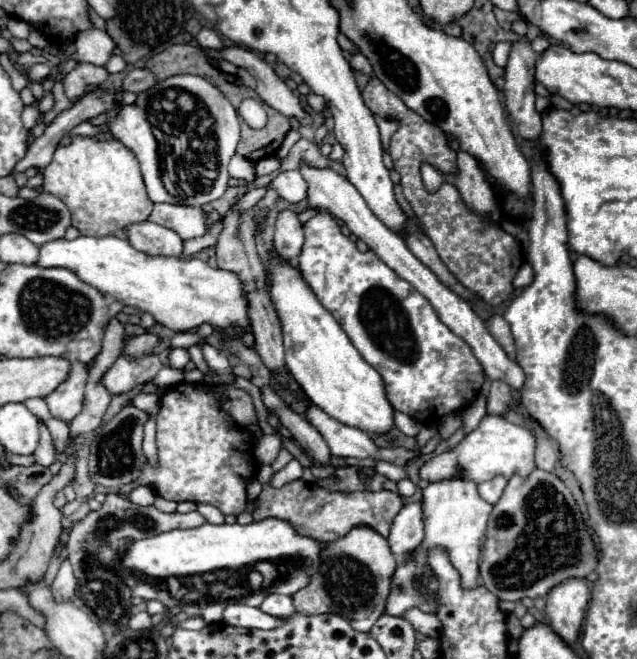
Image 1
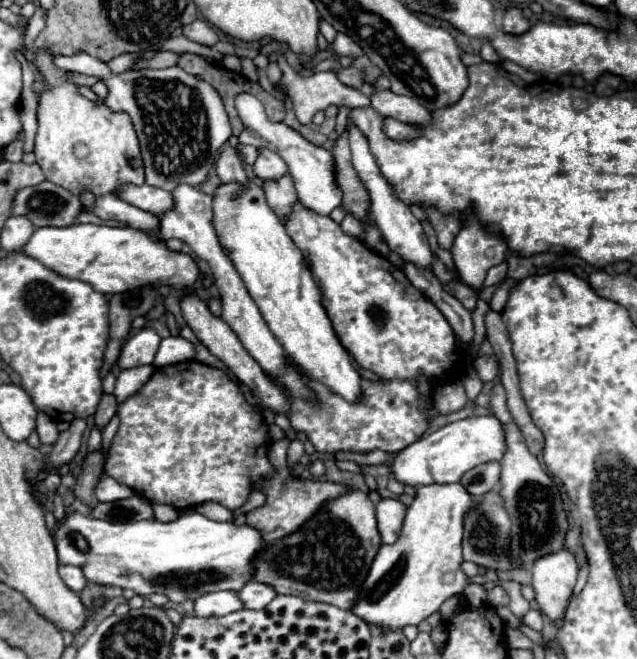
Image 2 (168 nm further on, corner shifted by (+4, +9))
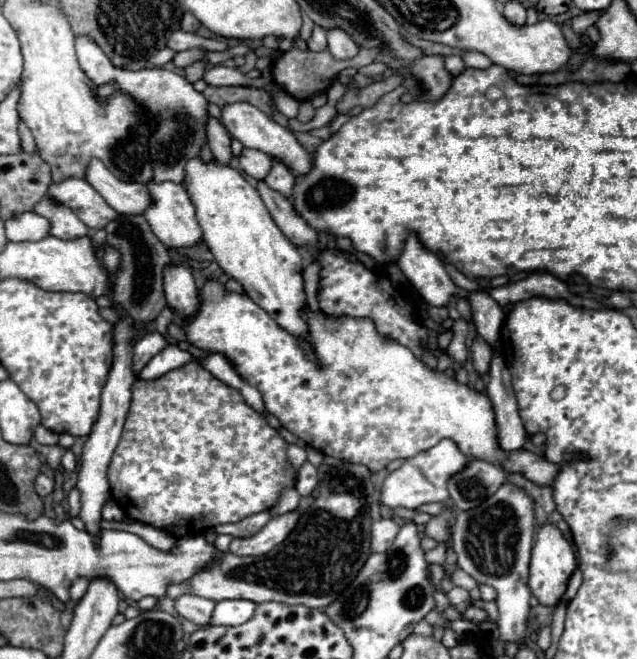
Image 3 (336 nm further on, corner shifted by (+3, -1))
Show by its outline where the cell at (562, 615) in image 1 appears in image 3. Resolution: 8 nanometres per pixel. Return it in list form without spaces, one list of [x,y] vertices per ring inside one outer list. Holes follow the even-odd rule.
[[[545,523],[539,527],[535,543],[533,543],[533,551],[531,551],[531,565],[529,565],[529,589],[531,593],[539,599],[541,605],[557,605],[557,601],[561,599],[561,595],[567,589],[567,581],[571,577],[571,573],[577,567],[577,557],[575,551],[571,547],[571,543],[563,537],[563,533],[551,525]]]

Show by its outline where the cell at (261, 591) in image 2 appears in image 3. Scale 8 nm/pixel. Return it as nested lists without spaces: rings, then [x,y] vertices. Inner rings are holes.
[[[219,601],[215,603],[215,609],[213,609],[213,615],[211,615],[211,621],[209,625],[205,627],[213,627],[213,625],[223,625],[223,627],[235,627],[235,625],[241,625],[245,621],[249,621],[255,613],[255,603],[253,601]]]

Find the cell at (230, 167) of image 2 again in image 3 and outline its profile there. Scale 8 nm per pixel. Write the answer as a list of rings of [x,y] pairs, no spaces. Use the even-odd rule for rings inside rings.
[[[209,117],[209,121],[207,121],[207,145],[211,147],[211,153],[219,163],[225,163],[225,165],[229,163],[231,137],[229,137],[227,129],[215,117]]]

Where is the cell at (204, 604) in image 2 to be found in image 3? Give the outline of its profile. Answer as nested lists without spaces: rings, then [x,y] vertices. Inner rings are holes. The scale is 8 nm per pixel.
[[[181,595],[175,599],[175,611],[193,623],[205,623],[207,625],[211,619],[213,607],[215,607],[213,601],[201,599],[197,595]]]

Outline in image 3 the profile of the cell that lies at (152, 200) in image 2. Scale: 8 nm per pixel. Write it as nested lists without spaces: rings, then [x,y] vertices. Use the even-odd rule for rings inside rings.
[[[99,159],[89,161],[85,181],[121,215],[139,215],[151,205],[151,195],[145,185],[117,179]]]

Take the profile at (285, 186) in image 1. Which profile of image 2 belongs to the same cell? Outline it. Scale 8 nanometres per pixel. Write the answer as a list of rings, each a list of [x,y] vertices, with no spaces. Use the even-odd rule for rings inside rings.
[[[260,149],[260,155],[254,163],[254,173],[262,181],[278,181],[288,173],[288,165],[284,165],[284,159],[268,149]]]

